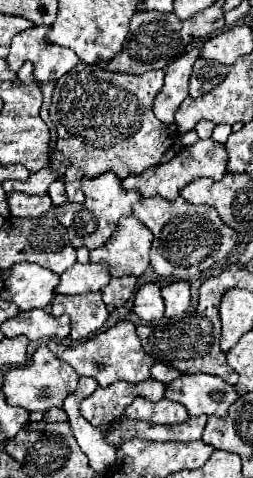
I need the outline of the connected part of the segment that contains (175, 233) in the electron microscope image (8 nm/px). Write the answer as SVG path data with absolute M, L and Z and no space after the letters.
M141 197L141 201L135 203L133 213L155 235L151 247L151 265L161 277L191 279L193 275L227 257L227 253L237 243L237 233L221 221L213 207L193 205L183 197L175 201L167 201L161 197Z

